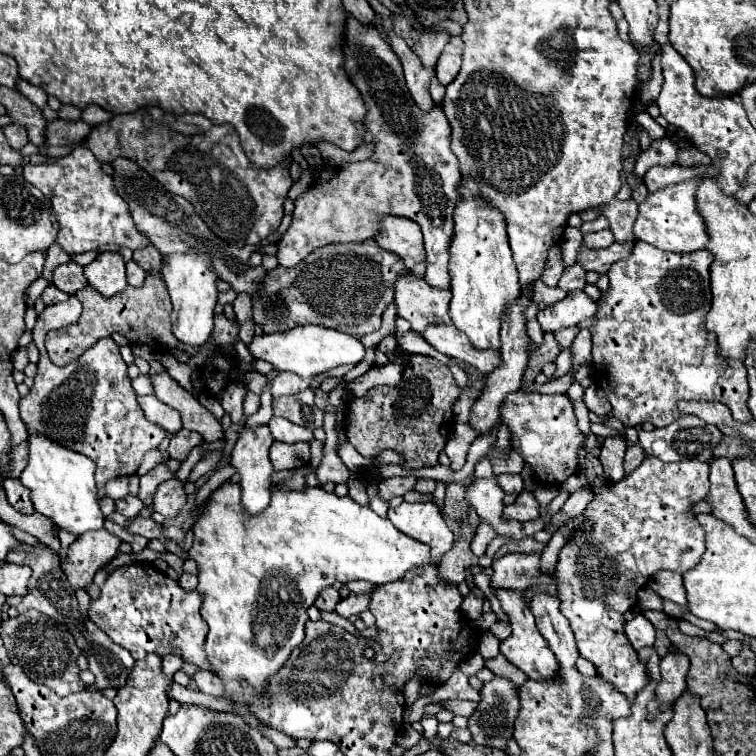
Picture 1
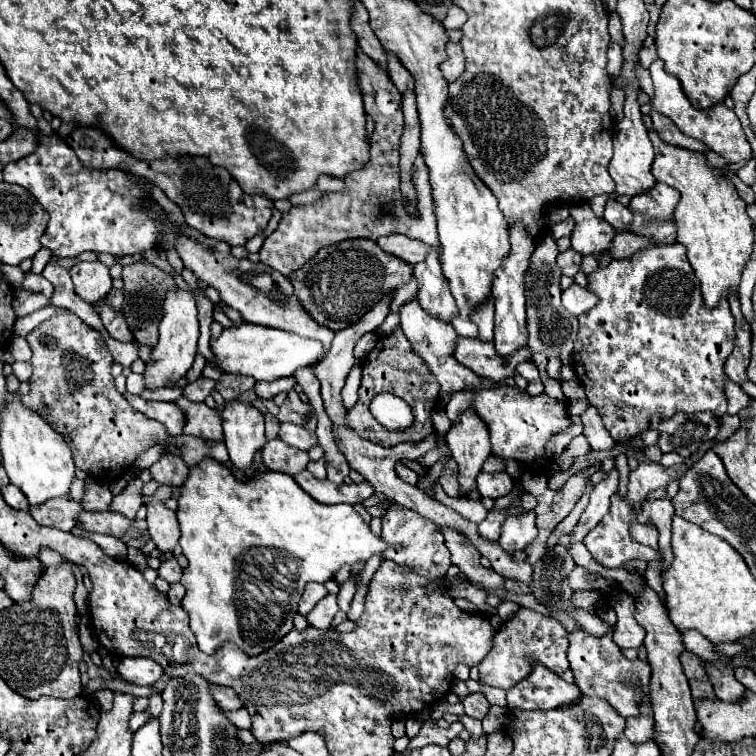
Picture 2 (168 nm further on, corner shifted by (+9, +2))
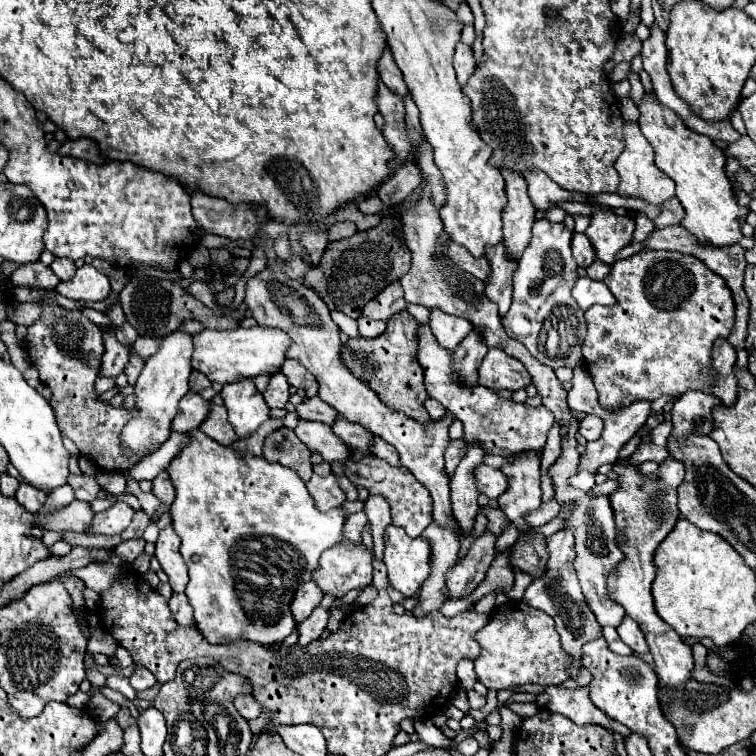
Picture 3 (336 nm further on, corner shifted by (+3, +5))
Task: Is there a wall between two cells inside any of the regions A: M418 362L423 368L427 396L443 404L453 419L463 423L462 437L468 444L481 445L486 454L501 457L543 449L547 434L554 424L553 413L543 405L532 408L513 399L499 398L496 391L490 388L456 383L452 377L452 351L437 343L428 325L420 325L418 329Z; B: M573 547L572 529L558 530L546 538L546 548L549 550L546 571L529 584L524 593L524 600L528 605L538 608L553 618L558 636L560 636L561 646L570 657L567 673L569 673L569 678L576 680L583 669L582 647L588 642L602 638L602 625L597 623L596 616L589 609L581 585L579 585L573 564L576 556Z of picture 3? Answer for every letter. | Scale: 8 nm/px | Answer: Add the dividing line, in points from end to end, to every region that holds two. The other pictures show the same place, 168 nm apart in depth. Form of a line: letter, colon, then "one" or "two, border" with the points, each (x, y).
A: one
B: one

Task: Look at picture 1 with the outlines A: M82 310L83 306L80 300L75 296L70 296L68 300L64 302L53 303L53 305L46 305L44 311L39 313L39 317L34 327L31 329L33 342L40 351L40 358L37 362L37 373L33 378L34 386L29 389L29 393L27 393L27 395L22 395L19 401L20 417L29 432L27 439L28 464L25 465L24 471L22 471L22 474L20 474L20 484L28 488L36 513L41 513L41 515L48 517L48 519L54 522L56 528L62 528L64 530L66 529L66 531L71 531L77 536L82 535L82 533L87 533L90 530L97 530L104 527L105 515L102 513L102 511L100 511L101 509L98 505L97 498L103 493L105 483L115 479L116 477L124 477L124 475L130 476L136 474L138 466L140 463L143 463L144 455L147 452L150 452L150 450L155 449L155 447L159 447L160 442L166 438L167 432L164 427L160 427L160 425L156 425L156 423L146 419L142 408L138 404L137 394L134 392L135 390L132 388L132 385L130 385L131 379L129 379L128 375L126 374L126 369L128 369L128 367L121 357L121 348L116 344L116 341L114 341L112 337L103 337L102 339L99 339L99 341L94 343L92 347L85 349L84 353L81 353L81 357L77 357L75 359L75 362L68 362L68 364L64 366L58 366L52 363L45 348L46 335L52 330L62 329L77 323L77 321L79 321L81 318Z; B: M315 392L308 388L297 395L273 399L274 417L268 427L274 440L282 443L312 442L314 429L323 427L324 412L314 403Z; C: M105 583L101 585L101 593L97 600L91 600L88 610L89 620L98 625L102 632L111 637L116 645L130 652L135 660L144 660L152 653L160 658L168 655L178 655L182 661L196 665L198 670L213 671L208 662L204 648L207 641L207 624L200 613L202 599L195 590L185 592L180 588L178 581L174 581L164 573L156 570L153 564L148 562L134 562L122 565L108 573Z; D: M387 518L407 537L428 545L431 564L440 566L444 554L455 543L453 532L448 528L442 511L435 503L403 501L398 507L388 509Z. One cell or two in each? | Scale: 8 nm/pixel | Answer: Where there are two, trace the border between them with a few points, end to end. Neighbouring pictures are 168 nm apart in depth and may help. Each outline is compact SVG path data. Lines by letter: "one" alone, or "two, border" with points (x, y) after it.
A: two, border (29, 432), (41, 432), (60, 444), (85, 454), (95, 465), (94, 481), (100, 494)
B: two, border (275, 416), (287, 418), (291, 422), (308, 428), (312, 432)
C: one
D: one

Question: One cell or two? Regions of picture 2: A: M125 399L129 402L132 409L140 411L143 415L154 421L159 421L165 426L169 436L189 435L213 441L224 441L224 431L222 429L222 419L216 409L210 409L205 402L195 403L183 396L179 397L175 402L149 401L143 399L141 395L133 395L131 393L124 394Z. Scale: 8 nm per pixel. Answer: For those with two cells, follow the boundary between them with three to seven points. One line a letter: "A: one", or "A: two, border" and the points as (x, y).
A: two, border (174, 402), (184, 415), (182, 433)

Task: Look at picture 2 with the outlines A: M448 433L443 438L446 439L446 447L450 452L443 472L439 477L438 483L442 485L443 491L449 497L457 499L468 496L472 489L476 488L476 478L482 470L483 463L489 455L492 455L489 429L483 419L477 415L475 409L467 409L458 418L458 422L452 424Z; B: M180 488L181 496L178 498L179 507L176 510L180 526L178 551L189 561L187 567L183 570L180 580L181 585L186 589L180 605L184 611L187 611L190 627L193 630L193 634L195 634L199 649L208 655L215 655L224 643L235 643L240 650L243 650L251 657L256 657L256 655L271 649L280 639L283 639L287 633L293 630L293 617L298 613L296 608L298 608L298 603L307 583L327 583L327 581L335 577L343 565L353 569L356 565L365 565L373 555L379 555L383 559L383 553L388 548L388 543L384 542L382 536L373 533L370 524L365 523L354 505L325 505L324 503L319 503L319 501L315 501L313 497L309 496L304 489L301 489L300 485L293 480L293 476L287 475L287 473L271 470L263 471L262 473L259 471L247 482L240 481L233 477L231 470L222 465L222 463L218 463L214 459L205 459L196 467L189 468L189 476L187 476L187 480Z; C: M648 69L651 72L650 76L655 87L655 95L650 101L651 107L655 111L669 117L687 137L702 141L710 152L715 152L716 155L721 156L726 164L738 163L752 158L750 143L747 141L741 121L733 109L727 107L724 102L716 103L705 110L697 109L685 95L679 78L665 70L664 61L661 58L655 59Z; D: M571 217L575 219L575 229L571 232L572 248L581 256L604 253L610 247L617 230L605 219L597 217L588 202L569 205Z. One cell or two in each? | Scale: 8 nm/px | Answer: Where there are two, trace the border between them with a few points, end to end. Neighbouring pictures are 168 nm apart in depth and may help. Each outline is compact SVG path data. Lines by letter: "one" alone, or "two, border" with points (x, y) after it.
A: two, border (450, 456), (457, 465), (457, 482), (460, 491), (464, 495)
B: one
C: one
D: one

